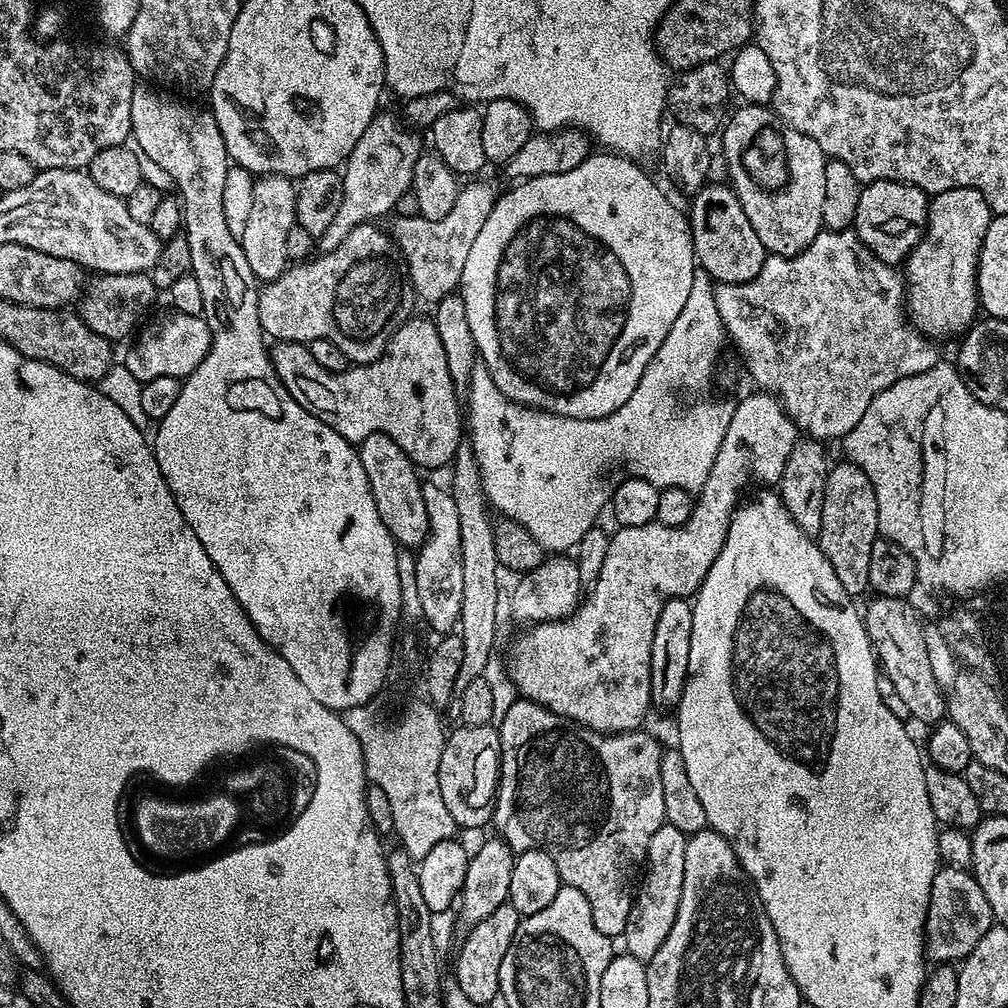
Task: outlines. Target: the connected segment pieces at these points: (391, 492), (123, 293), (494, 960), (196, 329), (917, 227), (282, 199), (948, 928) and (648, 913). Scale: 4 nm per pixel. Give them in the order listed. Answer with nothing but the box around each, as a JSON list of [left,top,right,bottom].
[[358,431,426,550],[78,272,158,342],[454,904,521,1006],[122,312,214,383],[854,180,929,265],[240,173,296,282],[924,866,994,965],[622,823,686,962]]

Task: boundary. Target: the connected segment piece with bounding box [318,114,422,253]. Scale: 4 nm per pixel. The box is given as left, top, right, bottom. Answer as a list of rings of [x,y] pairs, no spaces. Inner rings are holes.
[[[384,114],[376,115],[370,126],[362,130],[362,138],[358,138],[354,150],[350,150],[347,160],[342,165],[344,177],[342,206],[334,222],[330,222],[330,226],[326,226],[326,230],[318,238],[318,248],[321,253],[333,252],[338,242],[346,238],[346,234],[350,234],[360,224],[375,221],[377,219],[375,216],[384,215],[407,192],[409,195],[413,187],[414,166],[422,154],[422,148],[419,138],[415,136],[417,133],[402,126],[401,121],[397,120]]]

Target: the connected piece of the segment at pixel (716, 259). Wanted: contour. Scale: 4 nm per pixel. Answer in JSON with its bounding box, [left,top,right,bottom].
[690,182,766,284]

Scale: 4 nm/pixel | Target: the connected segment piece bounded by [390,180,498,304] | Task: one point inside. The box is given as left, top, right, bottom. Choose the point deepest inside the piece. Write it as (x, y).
(434, 252)

